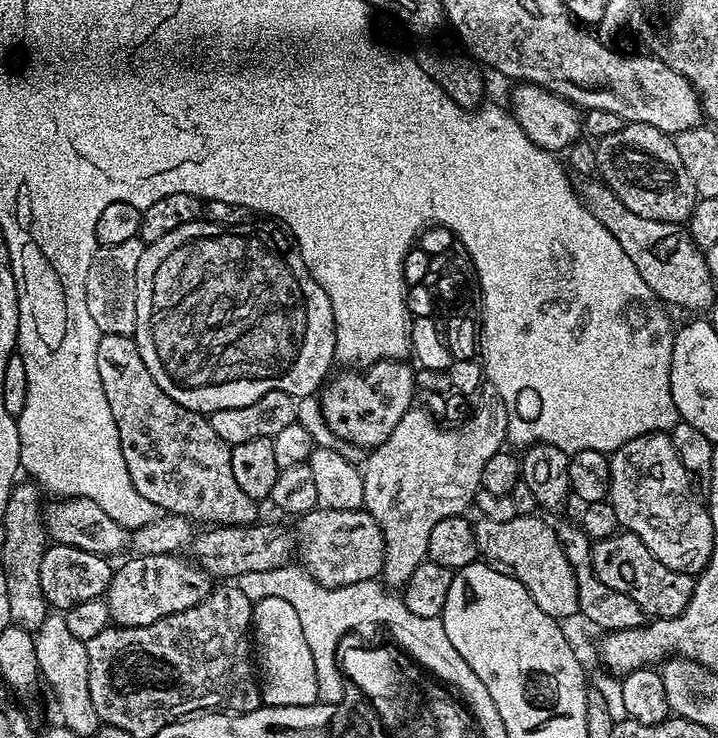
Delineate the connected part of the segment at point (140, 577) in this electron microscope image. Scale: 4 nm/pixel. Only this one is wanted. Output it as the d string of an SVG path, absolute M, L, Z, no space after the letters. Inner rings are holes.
M180 554L133 555L132 560L117 567L106 593L111 623L122 628L150 626L150 622L190 610L190 606L198 606L198 602L205 600L214 587L213 581L195 562L182 557Z

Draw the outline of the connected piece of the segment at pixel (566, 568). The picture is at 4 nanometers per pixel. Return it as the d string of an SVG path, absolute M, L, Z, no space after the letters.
M515 516L510 518L510 522L477 519L478 522L475 521L474 524L476 550L483 563L522 582L530 598L538 602L545 614L564 622L567 621L567 616L575 617L579 613L578 582L574 578L570 562L566 562L566 554L556 536L556 528L548 525L541 516Z

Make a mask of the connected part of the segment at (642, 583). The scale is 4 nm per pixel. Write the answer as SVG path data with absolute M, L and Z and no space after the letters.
M617 530L610 538L595 541L591 549L592 573L610 586L610 590L630 594L630 598L642 606L645 617L672 620L686 610L696 585L695 579L689 573L662 566L662 562L658 562L658 558L646 550L646 542L642 542L642 538L632 532Z

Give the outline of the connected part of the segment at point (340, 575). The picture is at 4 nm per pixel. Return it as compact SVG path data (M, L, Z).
M315 507L295 521L299 563L322 586L337 588L376 580L384 570L384 539L374 517L363 510Z

